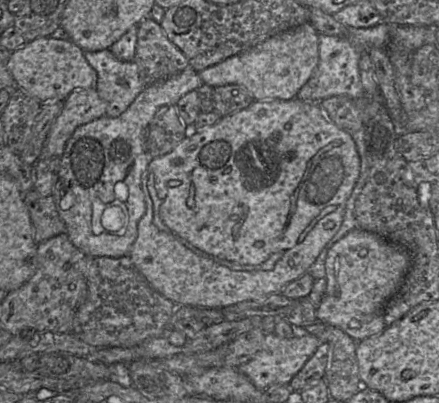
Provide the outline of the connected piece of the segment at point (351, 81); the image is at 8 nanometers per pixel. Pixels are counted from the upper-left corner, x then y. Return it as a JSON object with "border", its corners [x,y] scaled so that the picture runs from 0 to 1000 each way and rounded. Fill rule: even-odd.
{"border":[[[866,60],[843,69],[790,67],[788,87],[781,92],[745,89],[727,84],[727,154],[704,196],[677,233],[677,243],[699,253],[727,256],[756,238],[790,238],[820,243],[831,236],[822,206],[818,149],[825,132],[847,119],[872,119],[882,124],[888,107],[884,60]]]}

